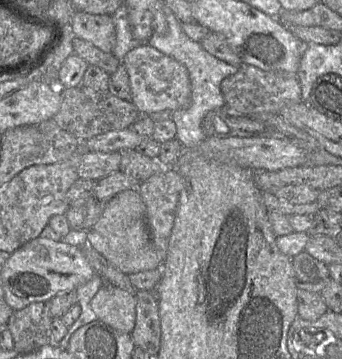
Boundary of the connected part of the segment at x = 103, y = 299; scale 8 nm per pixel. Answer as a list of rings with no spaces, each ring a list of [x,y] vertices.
[[[105,283],[90,305],[98,320],[122,333],[131,334],[133,331],[136,321],[134,293]]]

